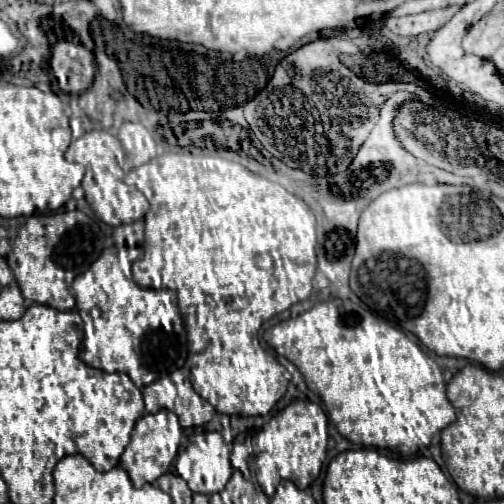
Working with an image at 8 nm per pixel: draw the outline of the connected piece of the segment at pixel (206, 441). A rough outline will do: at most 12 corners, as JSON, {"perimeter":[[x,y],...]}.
{"perimeter":[[221,433],[189,436],[174,466],[193,493],[223,491],[233,473]]}

